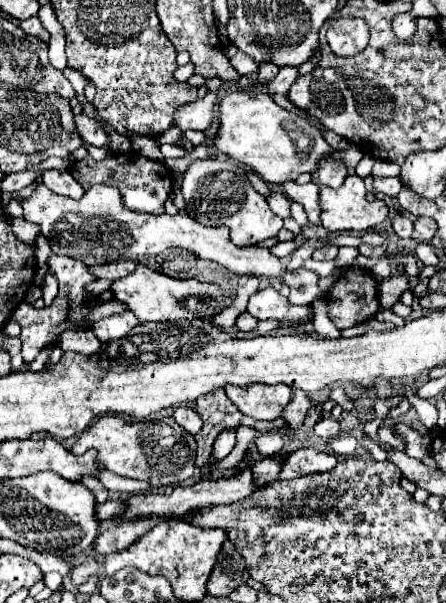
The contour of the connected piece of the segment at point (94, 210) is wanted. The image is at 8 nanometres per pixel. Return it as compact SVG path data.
M40 182L36 192L22 202L24 218L28 222L34 222L42 228L42 234L46 236L48 244L56 254L74 256L76 260L94 266L98 262L104 262L110 248L118 248L122 260L138 260L140 256L158 256L168 250L186 250L196 254L198 258L218 262L220 266L228 268L234 274L248 274L248 276L266 276L266 278L282 278L290 286L290 294L300 294L298 304L310 304L318 294L318 280L320 276L312 270L298 268L298 272L288 272L280 266L280 258L274 256L264 246L236 246L230 240L230 230L226 226L210 228L202 226L196 220L192 220L186 212L178 212L176 216L170 214L140 214L132 212L124 206L120 200L120 192L114 186L96 184L92 186L80 200L64 198L58 194L52 194L50 190L44 190L44 184Z

